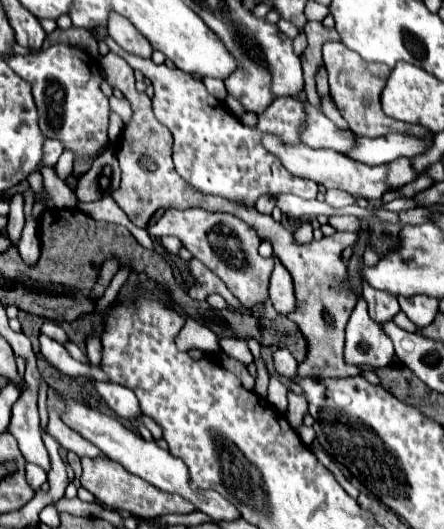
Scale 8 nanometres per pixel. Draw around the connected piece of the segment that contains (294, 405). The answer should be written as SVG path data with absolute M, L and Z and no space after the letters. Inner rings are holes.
M288 391L288 408L285 417L290 427L298 429L302 425L306 413L308 413L308 403L306 403L304 395L294 395L292 391Z

